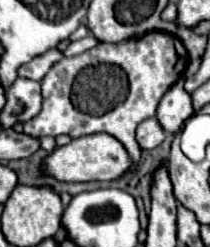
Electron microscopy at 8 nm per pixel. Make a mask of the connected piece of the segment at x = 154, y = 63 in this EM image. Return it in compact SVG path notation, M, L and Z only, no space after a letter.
M149 31L129 41L97 43L81 55L63 57L41 79L43 109L23 123L23 131L37 137L65 133L71 139L103 131L117 137L137 165L141 157L141 147L135 141L137 125L155 117L161 97L179 81L189 63L185 45L179 49L175 43L181 41L171 33Z

